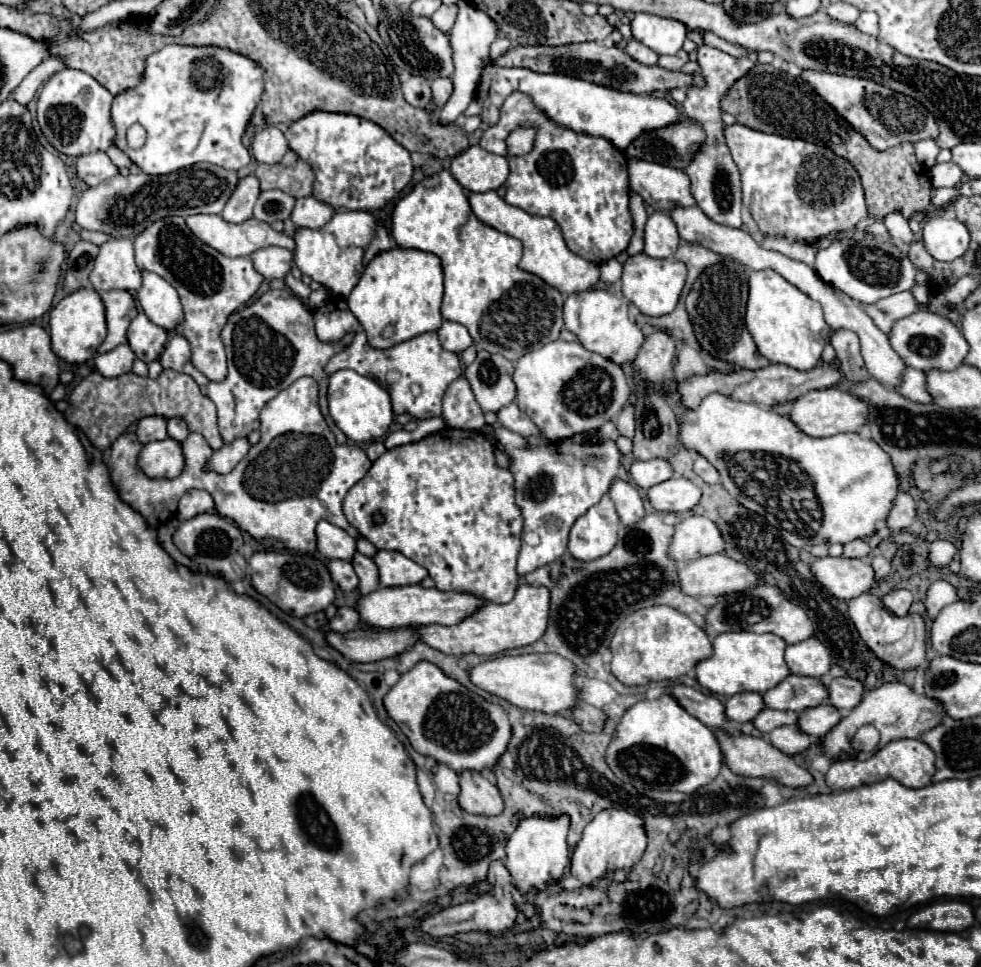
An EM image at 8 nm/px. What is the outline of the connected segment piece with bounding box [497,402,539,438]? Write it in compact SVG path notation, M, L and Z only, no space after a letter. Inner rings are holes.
M511 402L509 406L505 406L505 408L501 408L499 412L497 412L497 422L501 424L501 426L505 426L507 430L513 430L513 432L517 432L517 434L521 434L521 436L531 436L531 434L535 434L535 436L539 436L539 430L537 430L537 426L531 422L531 418L527 416L527 414L523 414L521 410L519 410L519 406L515 404L515 402Z

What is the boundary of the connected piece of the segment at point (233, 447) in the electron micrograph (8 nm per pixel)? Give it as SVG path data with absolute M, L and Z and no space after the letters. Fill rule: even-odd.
M237 438L231 444L225 444L217 452L213 452L207 468L215 470L219 474L229 474L237 466L237 462L241 462L241 458L245 458L245 454L249 450L251 450L249 440L247 438Z

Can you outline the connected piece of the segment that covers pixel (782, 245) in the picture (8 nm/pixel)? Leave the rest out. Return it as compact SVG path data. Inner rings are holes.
M765 236L763 246L769 250L777 250L797 262L803 262L809 266L814 263L818 252L818 245L815 242L791 242L781 236Z

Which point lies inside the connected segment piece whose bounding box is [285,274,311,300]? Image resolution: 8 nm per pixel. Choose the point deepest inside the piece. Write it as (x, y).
(299, 287)

